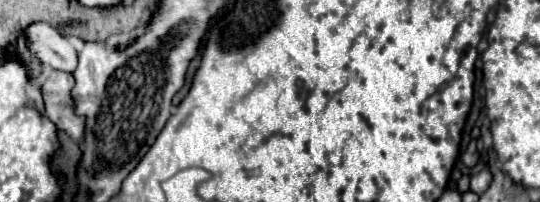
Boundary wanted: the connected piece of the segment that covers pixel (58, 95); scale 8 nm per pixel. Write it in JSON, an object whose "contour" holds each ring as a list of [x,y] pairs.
{"contour":[[[50,71],[42,79],[42,99],[44,117],[50,119],[58,129],[66,131],[76,143],[84,139],[84,119],[74,115],[70,89],[74,87],[74,77],[62,71]]]}

